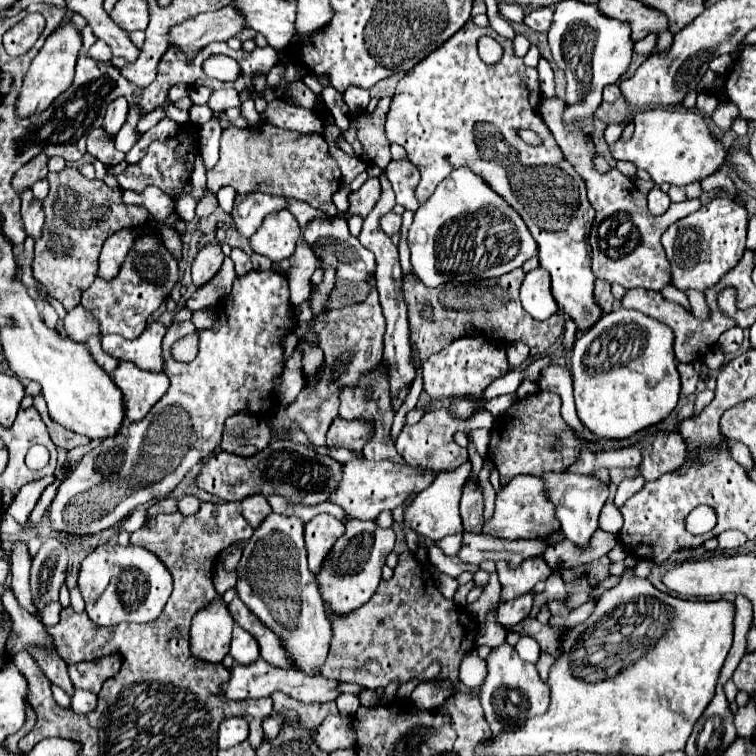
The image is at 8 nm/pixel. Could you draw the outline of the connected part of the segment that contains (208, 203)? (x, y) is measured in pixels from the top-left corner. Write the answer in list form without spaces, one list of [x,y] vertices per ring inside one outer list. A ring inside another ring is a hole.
[[[207,190],[207,192],[203,194],[203,198],[199,200],[199,204],[197,204],[197,216],[199,216],[199,218],[201,218],[201,216],[209,216],[209,214],[213,214],[215,208],[217,208],[217,196]]]

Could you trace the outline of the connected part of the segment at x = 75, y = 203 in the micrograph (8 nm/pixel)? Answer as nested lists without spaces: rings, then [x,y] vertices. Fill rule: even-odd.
[[[73,166],[57,174],[49,174],[49,194],[43,200],[45,226],[43,236],[35,240],[33,276],[47,292],[61,300],[67,310],[81,302],[83,288],[95,280],[99,266],[99,252],[103,242],[123,228],[135,228],[149,220],[145,208],[127,206],[121,202],[121,190],[109,188],[103,180],[87,180]]]

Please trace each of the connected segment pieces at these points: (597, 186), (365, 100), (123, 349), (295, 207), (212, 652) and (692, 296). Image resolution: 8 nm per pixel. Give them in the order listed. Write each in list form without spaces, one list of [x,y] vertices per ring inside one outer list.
[[[545,60],[537,66],[539,72],[539,88],[543,96],[543,118],[547,120],[547,126],[551,128],[561,152],[567,156],[567,162],[579,170],[579,176],[583,176],[587,184],[587,198],[591,206],[595,208],[595,220],[591,226],[589,234],[589,246],[591,246],[591,256],[593,256],[593,274],[597,278],[603,278],[607,282],[619,282],[623,288],[651,288],[651,290],[663,290],[671,282],[671,270],[669,270],[669,260],[663,252],[661,246],[661,234],[667,230],[669,222],[675,222],[679,218],[685,218],[689,212],[695,212],[701,208],[701,200],[685,200],[679,204],[671,204],[669,210],[661,216],[649,214],[647,207],[647,195],[640,194],[633,180],[625,178],[619,170],[611,170],[605,176],[601,176],[593,164],[591,164],[591,154],[595,152],[595,146],[591,140],[587,140],[585,134],[581,132],[567,132],[563,128],[563,108],[565,102],[555,98],[553,90],[553,70]]]
[[[349,88],[345,94],[343,94],[343,98],[345,98],[345,102],[347,102],[347,106],[349,106],[349,110],[351,112],[363,112],[365,108],[367,108],[367,104],[369,104],[369,90],[363,90],[363,88]]]
[[[153,320],[143,330],[143,334],[137,336],[135,340],[125,340],[117,334],[107,334],[107,336],[101,336],[101,342],[103,342],[103,350],[113,358],[133,362],[141,370],[161,372],[163,370],[161,340],[165,332],[167,332],[165,324]]]
[[[289,200],[289,212],[297,218],[297,222],[299,222],[301,228],[305,228],[305,226],[307,226],[311,220],[315,220],[315,218],[319,218],[319,220],[329,220],[329,218],[331,218],[329,214],[319,212],[319,210],[315,210],[315,208],[311,208],[309,204],[303,204],[303,202],[299,202],[299,200]]]
[[[223,600],[199,610],[191,622],[191,654],[203,662],[221,662],[229,652],[233,626],[235,622]]]
[[[689,290],[689,292],[687,292],[687,298],[689,298],[691,306],[693,306],[693,314],[695,314],[699,320],[707,320],[711,312],[709,312],[709,304],[707,304],[705,296],[701,296],[701,292],[697,292],[697,290]]]

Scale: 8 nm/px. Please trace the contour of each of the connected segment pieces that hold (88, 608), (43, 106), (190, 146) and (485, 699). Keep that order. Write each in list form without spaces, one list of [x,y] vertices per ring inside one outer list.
[[[129,544],[127,548],[95,548],[85,556],[79,570],[79,590],[85,600],[85,612],[99,626],[121,622],[153,622],[171,596],[171,574],[165,564],[145,548]]]
[[[67,24],[59,30],[55,30],[47,38],[47,42],[37,52],[37,56],[33,58],[33,62],[31,62],[31,66],[23,78],[23,86],[21,86],[17,102],[15,102],[19,118],[27,118],[31,114],[39,114],[39,112],[47,110],[47,106],[51,106],[51,102],[71,86],[79,50],[81,50],[81,36],[73,24]]]
[[[183,128],[179,130],[177,136],[161,142],[161,140],[155,140],[151,142],[151,146],[147,148],[147,154],[133,166],[127,166],[125,172],[121,172],[117,176],[119,180],[119,186],[123,190],[133,190],[133,192],[143,192],[147,186],[157,186],[161,188],[167,196],[171,198],[177,198],[179,192],[189,184],[191,180],[191,174],[195,170],[195,158],[199,154],[199,138],[193,138],[195,134],[189,134],[185,132]]]
[[[501,644],[491,650],[491,654],[485,658],[487,662],[487,678],[481,688],[479,702],[485,710],[485,720],[489,722],[491,730],[495,734],[511,728],[513,718],[531,718],[537,714],[543,714],[549,708],[549,686],[539,678],[535,664],[527,664],[519,658],[513,646]]]

